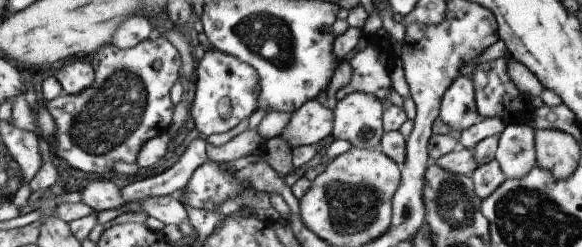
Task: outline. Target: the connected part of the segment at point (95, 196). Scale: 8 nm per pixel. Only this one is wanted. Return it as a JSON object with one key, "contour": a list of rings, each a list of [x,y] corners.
{"contour":[[[101,177],[101,180],[90,181],[81,191],[81,200],[87,203],[93,211],[119,210],[131,202],[121,198],[121,189],[112,181]]]}

